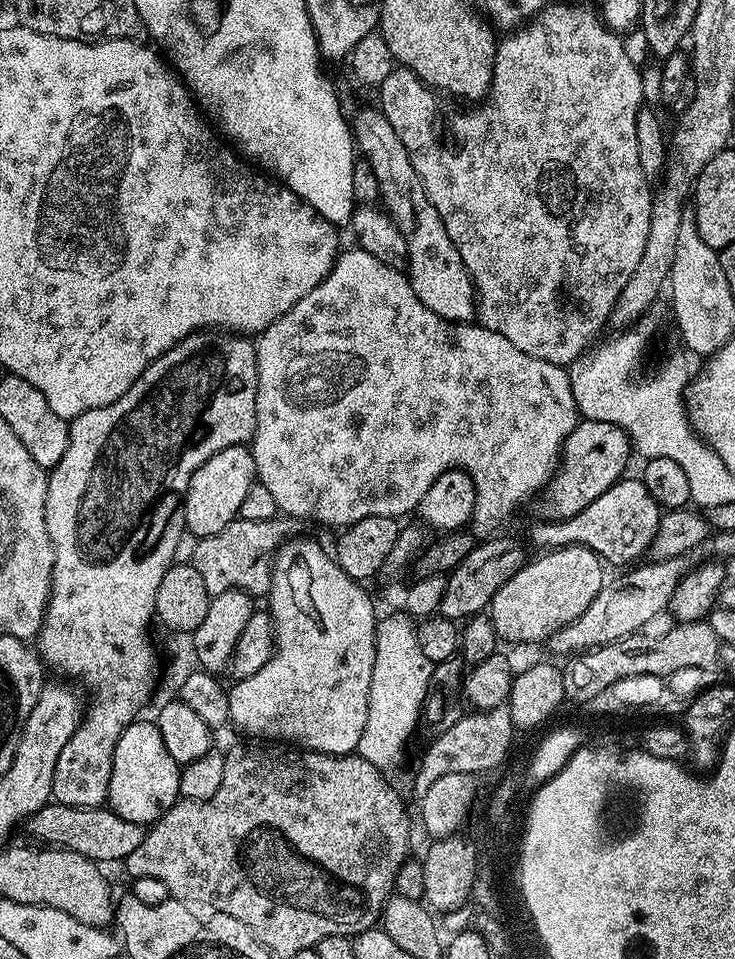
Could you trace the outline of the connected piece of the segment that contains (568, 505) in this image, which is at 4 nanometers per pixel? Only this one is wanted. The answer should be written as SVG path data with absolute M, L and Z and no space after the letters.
M581 419L564 443L562 467L543 489L543 515L549 520L566 520L578 514L621 480L628 455L632 456L633 452L627 433L617 425Z

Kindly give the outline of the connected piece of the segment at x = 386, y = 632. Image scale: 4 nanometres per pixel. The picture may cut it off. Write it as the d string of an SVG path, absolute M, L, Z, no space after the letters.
M407 614L388 616L376 625L374 674L370 678L370 698L366 710L366 730L362 730L358 755L375 768L389 770L404 756L412 731L420 724L420 709L426 698L433 665L422 654L416 624Z

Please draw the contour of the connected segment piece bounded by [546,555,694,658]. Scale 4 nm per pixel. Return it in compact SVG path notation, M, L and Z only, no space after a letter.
M691 555L675 556L669 560L652 560L640 562L629 567L617 580L609 579L604 588L586 606L586 610L574 622L570 622L562 630L548 637L546 647L556 656L571 657L573 654L587 652L594 648L601 648L615 640L621 640L627 636L637 635L643 624L648 624L660 611L668 608L670 598L682 582L682 578L691 572L694 560Z

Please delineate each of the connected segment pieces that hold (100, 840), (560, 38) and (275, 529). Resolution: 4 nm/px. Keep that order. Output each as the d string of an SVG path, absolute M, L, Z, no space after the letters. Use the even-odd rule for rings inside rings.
M55 802L44 804L42 810L28 817L27 828L34 839L40 840L36 842L77 852L87 860L97 861L101 865L108 864L111 860L122 862L130 854L134 854L134 850L142 846L142 838L146 831L145 825L126 822L126 818L118 818L118 814L114 814L107 806L75 808L69 804Z
M584 6L579 12L568 12L568 16L560 16L560 12L552 12L552 16L537 16L505 36L508 37L499 41L496 50L492 86L486 99L479 106L473 107L476 108L473 112L458 113L447 125L446 130L456 132L456 152L460 152L460 172L464 172L464 176L460 176L460 180L444 180L444 184L436 184L436 192L432 192L432 196L436 196L433 206L438 210L454 246L458 246L458 254L462 254L466 270L472 275L472 283L476 286L479 323L502 334L502 338L518 346L522 354L530 354L551 364L568 366L572 361L583 357L593 347L592 339L604 327L609 327L618 298L626 282L630 282L630 274L634 274L646 250L654 192L650 182L642 174L642 162L638 162L636 123L638 110L645 103L644 80L640 77L635 62L628 57L628 52L620 41L623 39L603 23L599 15L594 16ZM582 146L584 188L578 186L572 178L572 152L576 148L580 150Z
M237 518L218 534L201 536L194 550L192 565L202 574L209 597L237 588L253 597L263 597L272 584L272 562L276 551L298 527L292 518L277 518L266 522L246 522Z

